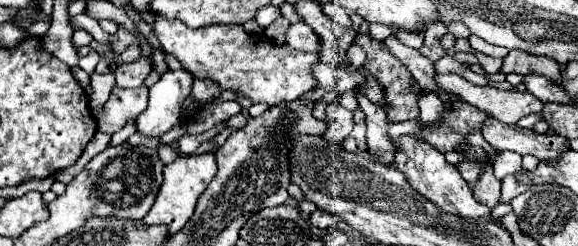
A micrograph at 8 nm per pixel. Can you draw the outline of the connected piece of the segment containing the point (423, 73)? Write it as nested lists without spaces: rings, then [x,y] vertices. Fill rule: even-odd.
[[[393,35],[385,39],[385,45],[397,55],[397,59],[411,71],[411,75],[415,77],[415,81],[421,85],[421,89],[427,91],[443,91],[433,83],[433,75],[437,75],[433,61],[429,61],[427,57],[423,57],[419,51],[405,47],[403,43],[399,43]]]

